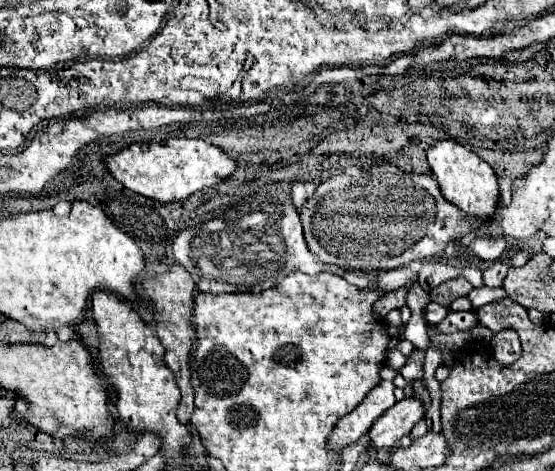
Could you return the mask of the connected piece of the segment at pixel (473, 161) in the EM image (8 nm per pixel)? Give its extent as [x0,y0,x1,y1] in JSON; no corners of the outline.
[427,140,501,218]

